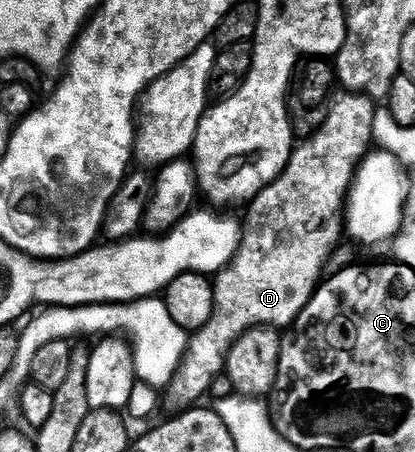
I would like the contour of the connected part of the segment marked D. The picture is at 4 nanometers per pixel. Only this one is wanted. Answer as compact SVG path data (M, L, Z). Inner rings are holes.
M354 91L343 92L331 104L328 119L318 128L317 133L307 136L303 140L306 142L303 145L301 142L293 150L286 168L272 184L262 190L262 209L251 215L250 229L248 225L237 256L217 274L214 281L212 319L208 319L208 323L204 323L204 327L200 327L189 338L186 354L183 355L176 373L177 384L182 384L184 392L205 398L215 379L223 376L230 348L247 330L255 325L289 327L304 311L323 280L322 268L325 267L326 260L333 255L340 235L343 236L344 210L348 204L350 186L354 184L354 174L357 173L358 166L366 160L372 149L375 112L376 107L356 103Z

